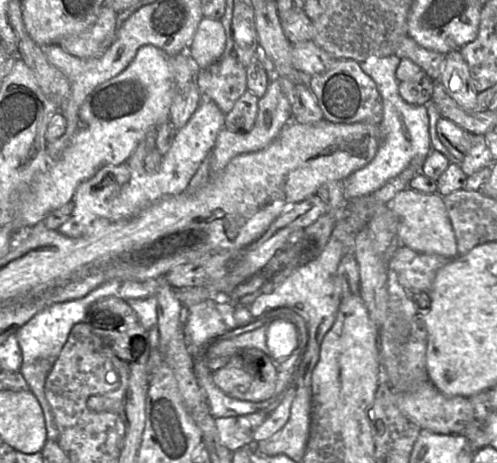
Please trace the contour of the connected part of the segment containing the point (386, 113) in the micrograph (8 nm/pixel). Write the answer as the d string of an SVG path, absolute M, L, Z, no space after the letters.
M396 55L371 57L359 63L361 69L377 85L382 98L383 120L379 125L380 144L374 158L363 168L353 172L343 180L345 201L373 193L389 180L399 175L412 161L422 161L424 163L432 149L426 105L409 104L399 93L399 81L396 78L399 63L400 58Z

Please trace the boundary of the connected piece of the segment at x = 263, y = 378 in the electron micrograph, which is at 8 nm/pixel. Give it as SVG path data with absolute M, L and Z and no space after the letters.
M245 348L236 352L222 368L213 371L212 379L230 397L260 402L274 395L277 371L264 352Z

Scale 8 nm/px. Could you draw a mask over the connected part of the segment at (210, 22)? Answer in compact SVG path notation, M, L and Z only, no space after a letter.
M203 18L186 50L198 70L219 60L225 50L226 35L220 20Z

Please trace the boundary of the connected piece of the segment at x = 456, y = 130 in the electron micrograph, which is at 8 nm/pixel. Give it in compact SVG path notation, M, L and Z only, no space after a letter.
M443 117L437 123L437 134L442 144L460 162L474 145L476 135Z

